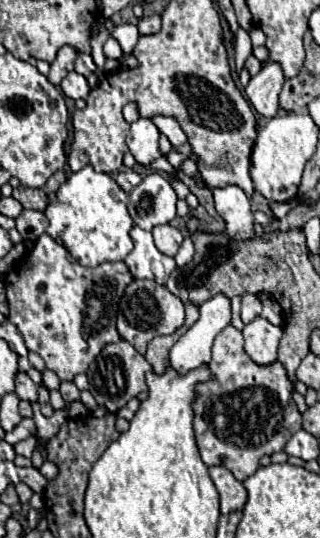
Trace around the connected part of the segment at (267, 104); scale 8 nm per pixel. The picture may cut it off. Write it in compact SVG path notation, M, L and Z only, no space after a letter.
M268 64L264 66L254 78L250 78L250 84L246 86L246 98L254 106L254 110L266 118L278 116L278 94L284 84L284 74L280 64Z

